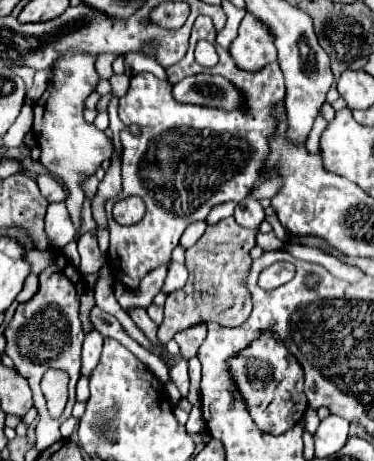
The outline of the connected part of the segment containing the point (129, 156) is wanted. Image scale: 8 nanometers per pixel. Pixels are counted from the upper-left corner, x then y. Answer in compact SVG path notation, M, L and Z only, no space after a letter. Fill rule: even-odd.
M197 16L187 56L179 64L169 68L171 84L197 72L223 74L241 90L241 94L245 96L245 106L257 106L257 116L243 110L223 112L217 108L179 104L173 98L171 84L157 80L153 74L147 72L131 78L129 92L119 100L121 122L125 126L139 124L141 136L135 138L127 130L121 130L119 134L123 144L123 190L115 198L109 198L105 202L111 232L107 264L113 272L113 278L131 290L137 288L137 284L149 270L171 260L171 252L179 244L179 238L189 224L205 220L209 210L217 204L229 200L241 202L259 180L259 172L269 152L267 136L275 128L271 106L285 96L281 68L277 62L273 62L257 72L237 72L237 66L228 50L215 42L216 35L211 18ZM199 38L213 42L219 54L217 66L203 68L195 62L193 50ZM127 196L139 196L147 206L143 220L133 226L121 226L111 218L113 204Z

